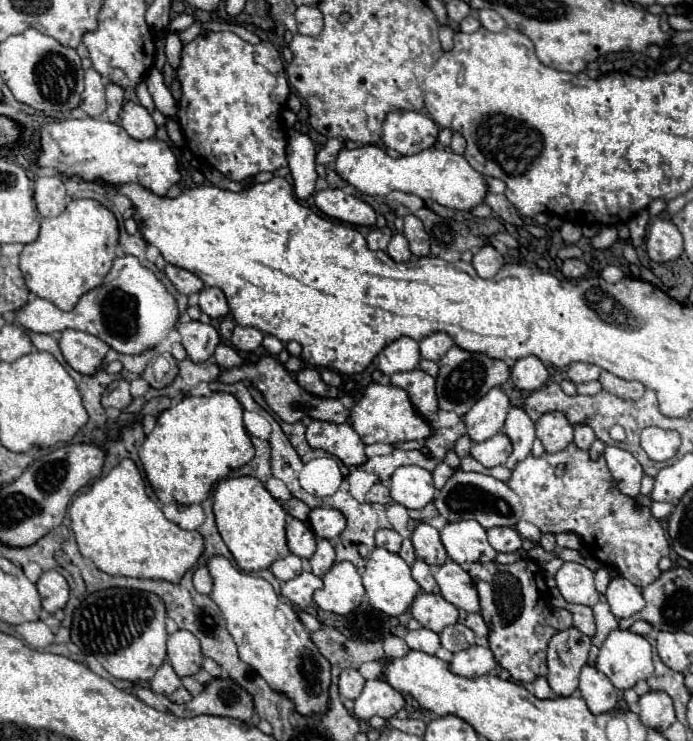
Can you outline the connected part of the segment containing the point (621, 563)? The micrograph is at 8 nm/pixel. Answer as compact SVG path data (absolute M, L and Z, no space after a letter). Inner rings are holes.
M574 443L558 453L542 453L540 457L530 453L512 469L506 485L520 497L524 521L536 525L542 533L578 533L592 557L616 569L636 587L644 589L662 573L658 569L658 561L670 553L666 531L650 513L650 507L638 505L618 489L606 467L604 455L590 459L588 449L580 449ZM560 463L566 465L566 473L556 477L554 469Z

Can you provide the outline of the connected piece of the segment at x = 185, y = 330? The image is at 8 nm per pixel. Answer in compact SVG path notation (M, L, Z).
M184 321L178 325L178 331L182 335L182 345L188 351L188 357L194 359L194 363L210 359L220 343L218 331L202 321Z

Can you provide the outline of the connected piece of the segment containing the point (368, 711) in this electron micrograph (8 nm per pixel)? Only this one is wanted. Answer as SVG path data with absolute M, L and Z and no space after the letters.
M376 679L366 681L360 697L354 701L354 715L364 721L368 721L374 715L390 719L402 707L404 697L396 689L392 689L384 679Z

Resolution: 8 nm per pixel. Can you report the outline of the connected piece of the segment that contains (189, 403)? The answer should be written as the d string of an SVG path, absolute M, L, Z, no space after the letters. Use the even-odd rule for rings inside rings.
M230 393L184 397L158 415L154 431L140 445L144 473L162 503L202 503L214 483L254 457L254 445L242 425L242 405Z

